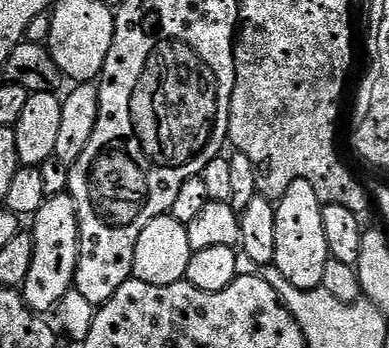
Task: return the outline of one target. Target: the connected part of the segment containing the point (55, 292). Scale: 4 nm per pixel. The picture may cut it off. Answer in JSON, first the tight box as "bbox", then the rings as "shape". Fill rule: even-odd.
{"bbox":[21,192,79,315],"shape":[[[70,192],[48,197],[47,202],[33,218],[35,226],[29,229],[33,239],[33,264],[21,286],[23,301],[32,313],[47,315],[51,308],[62,302],[63,296],[72,292],[79,258],[79,216]]]}

